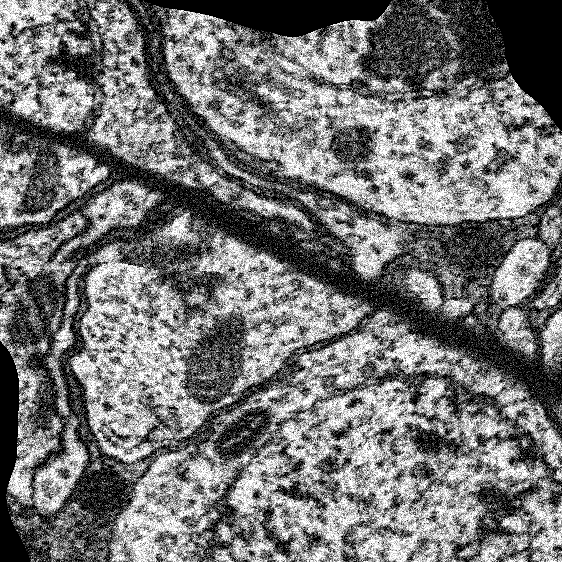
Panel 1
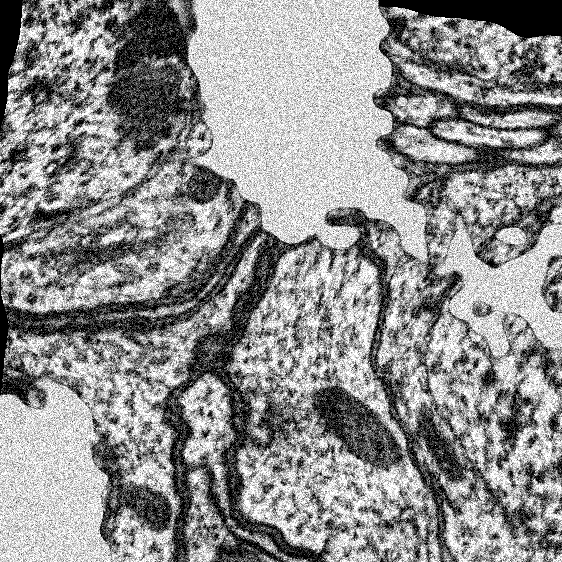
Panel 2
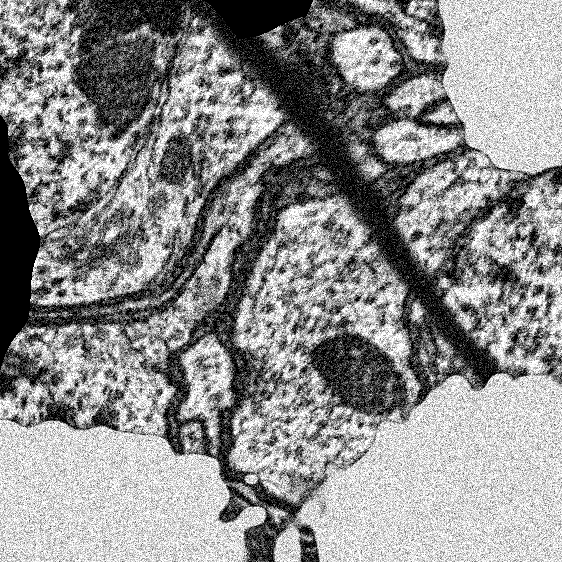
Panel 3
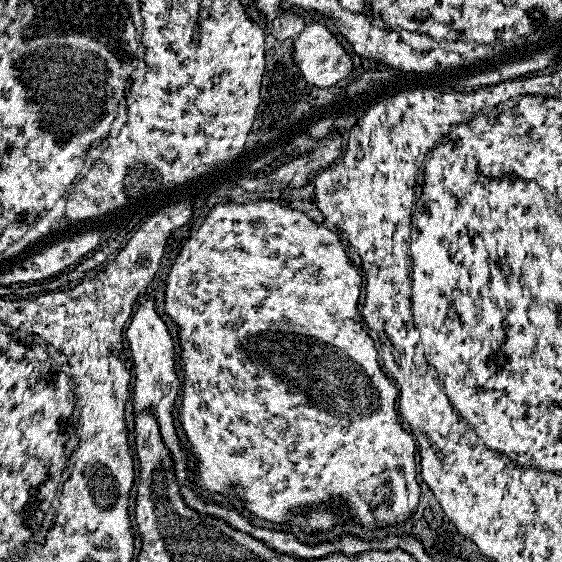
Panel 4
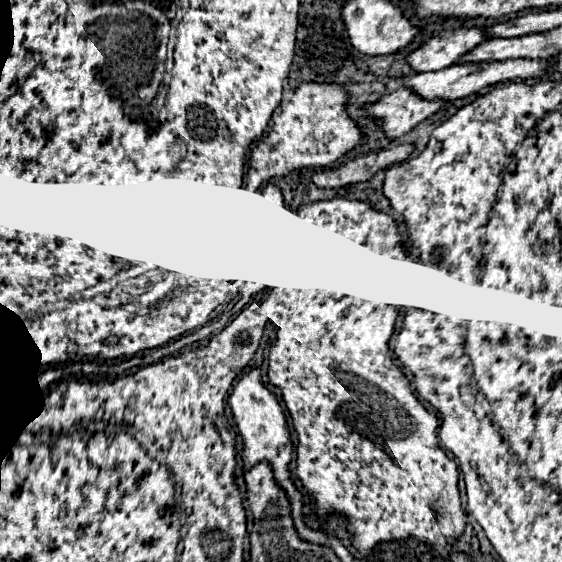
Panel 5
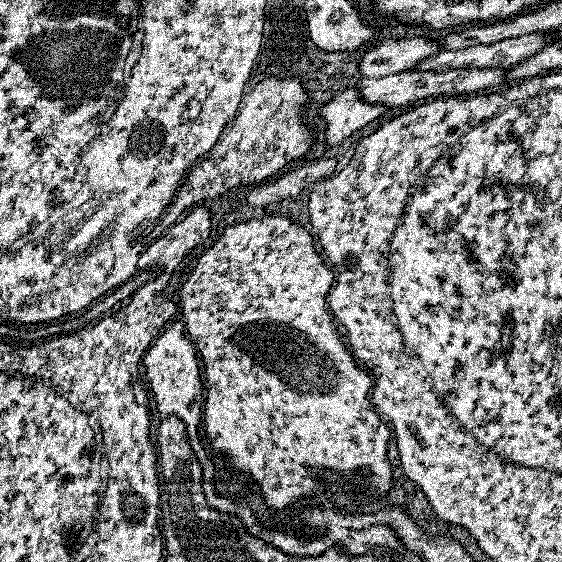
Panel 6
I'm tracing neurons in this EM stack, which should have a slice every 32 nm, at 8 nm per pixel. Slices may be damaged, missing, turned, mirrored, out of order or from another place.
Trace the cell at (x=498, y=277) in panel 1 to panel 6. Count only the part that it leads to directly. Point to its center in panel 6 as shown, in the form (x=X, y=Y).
(x=333, y=24)

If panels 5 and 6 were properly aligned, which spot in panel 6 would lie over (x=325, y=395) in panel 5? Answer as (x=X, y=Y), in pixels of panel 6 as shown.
(x=228, y=319)

